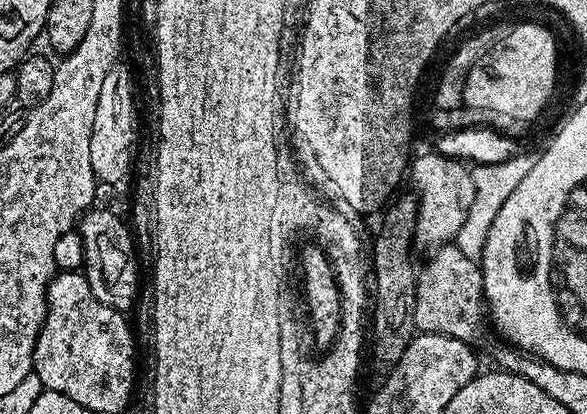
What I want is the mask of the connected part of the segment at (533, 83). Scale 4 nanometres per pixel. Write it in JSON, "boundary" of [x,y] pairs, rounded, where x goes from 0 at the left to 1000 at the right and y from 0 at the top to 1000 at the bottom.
{"boundary":[[[908,51],[876,58],[874,72],[821,130],[796,171],[787,239],[790,251],[867,278],[886,297],[903,297],[928,263],[949,205],[949,99],[928,60]]]}

